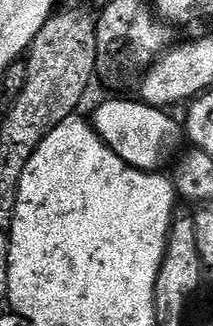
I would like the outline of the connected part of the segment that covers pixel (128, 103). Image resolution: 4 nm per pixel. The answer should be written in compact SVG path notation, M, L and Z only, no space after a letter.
M108 98L93 114L90 114L92 127L102 136L102 140L126 164L139 170L159 171L168 161L181 153L182 126L171 118L167 109L147 106L145 102L132 98Z

